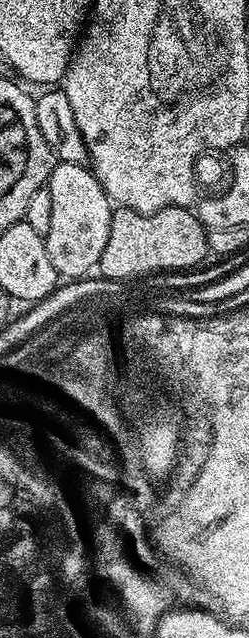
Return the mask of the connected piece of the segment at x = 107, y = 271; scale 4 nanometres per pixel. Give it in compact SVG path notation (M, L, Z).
M174 205L156 213L138 213L116 208L111 214L109 243L101 251L97 270L100 278L130 282L130 277L143 277L158 269L191 269L209 257L207 230L190 208Z

